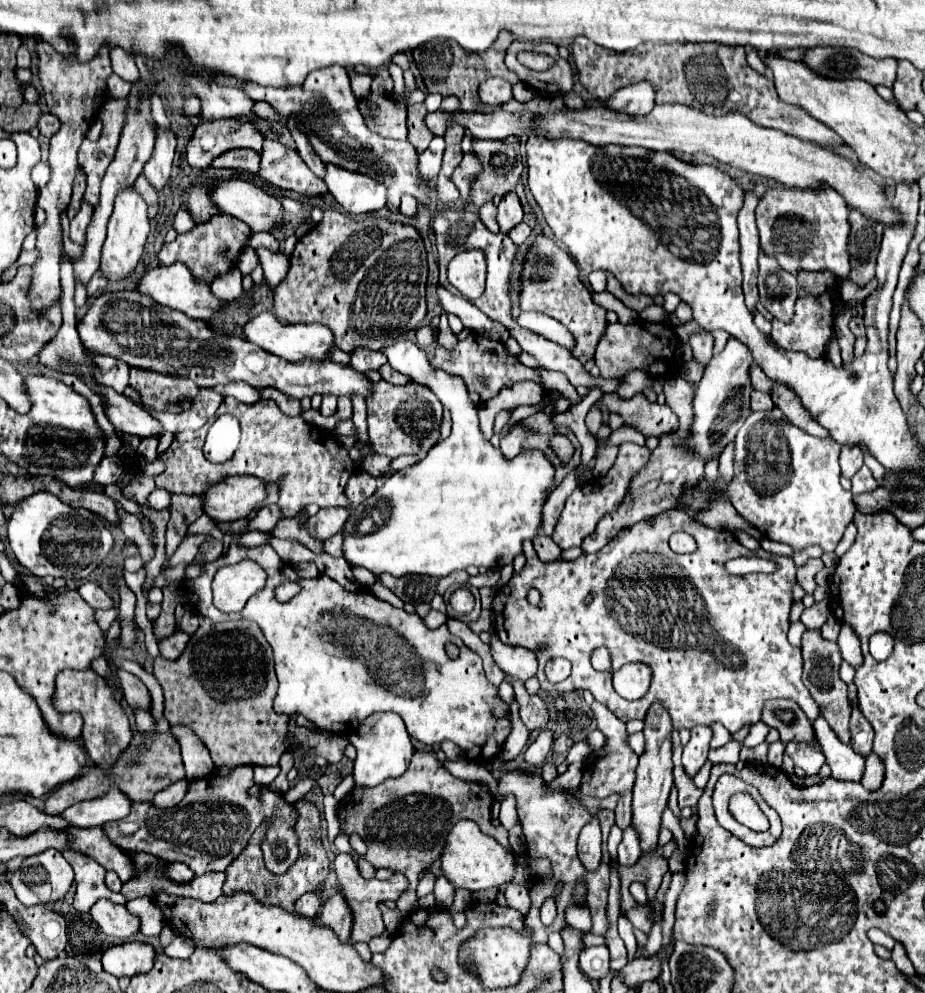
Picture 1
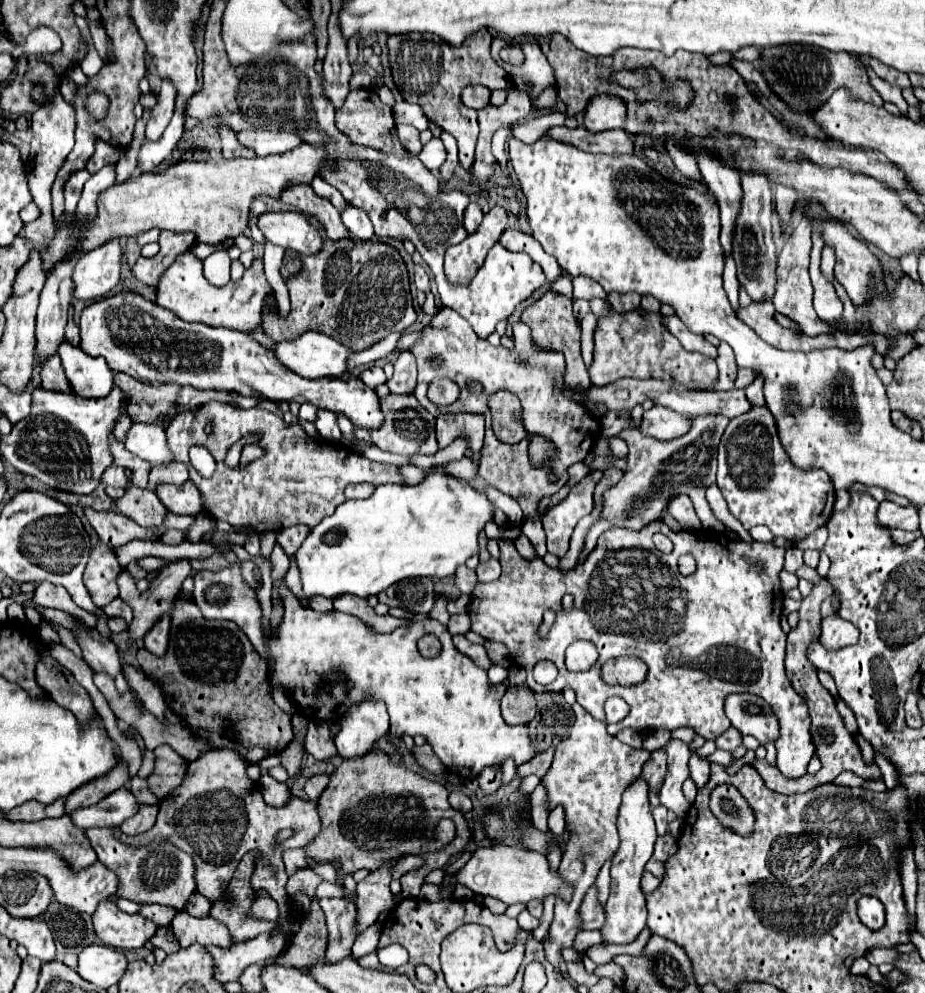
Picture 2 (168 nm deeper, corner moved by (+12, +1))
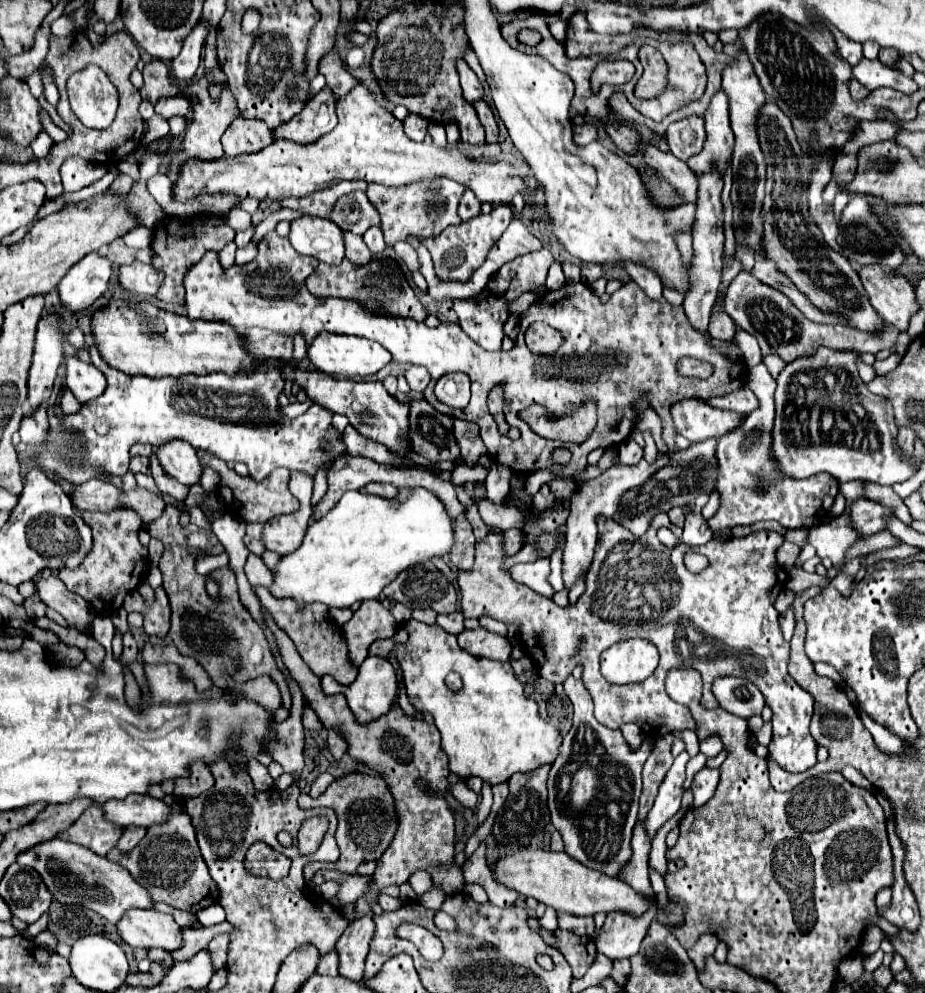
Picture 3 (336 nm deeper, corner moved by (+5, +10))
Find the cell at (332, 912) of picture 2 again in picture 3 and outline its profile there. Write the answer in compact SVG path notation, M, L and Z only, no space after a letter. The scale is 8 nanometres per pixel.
M333 948L331 952L323 954L319 966L317 966L317 972L319 974L327 974L327 976L337 976L339 974L339 956L337 956L337 950Z

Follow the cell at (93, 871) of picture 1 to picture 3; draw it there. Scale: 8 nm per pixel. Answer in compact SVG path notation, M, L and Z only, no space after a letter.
M93 804L65 832L61 832L59 838L91 848L95 854L107 854L117 844L119 834L121 826L107 822L103 818L101 806Z

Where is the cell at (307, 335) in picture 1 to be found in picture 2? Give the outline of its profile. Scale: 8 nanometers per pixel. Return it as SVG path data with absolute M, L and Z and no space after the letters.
M308 331L294 341L276 343L274 353L278 361L294 373L306 379L322 379L344 375L348 371L348 357L352 355L352 349L324 333Z

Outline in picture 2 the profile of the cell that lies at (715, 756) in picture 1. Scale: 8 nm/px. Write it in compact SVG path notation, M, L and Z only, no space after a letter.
M692 755L690 757L690 777L696 783L696 787L702 789L708 783L708 777L710 777L710 763L704 757Z

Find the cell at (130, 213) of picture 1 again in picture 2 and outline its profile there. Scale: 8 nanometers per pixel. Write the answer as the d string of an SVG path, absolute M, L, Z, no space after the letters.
M118 239L80 257L72 271L74 299L90 301L104 297L120 281L120 265L122 249Z

